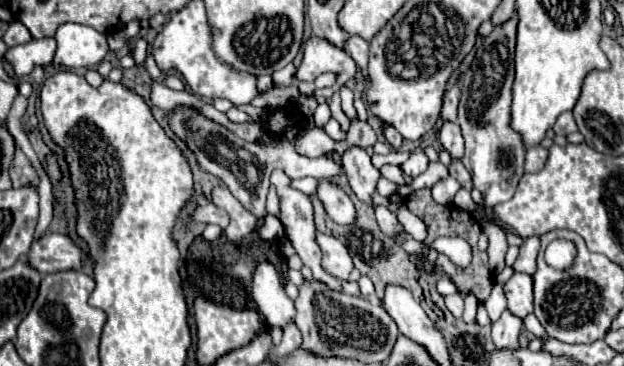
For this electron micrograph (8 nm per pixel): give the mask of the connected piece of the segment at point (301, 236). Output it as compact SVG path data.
M282 170L273 171L270 177L270 182L277 186L277 192L279 192L279 196L281 196L281 214L279 214L279 220L281 220L281 224L285 226L285 232L287 232L287 236L289 236L293 248L297 250L299 258L303 260L305 266L311 268L311 272L313 272L313 280L323 282L323 284L329 286L331 290L343 292L341 282L339 282L337 278L333 278L329 272L325 272L325 270L321 268L321 250L319 250L319 246L317 246L317 242L315 242L315 232L317 232L317 230L315 230L315 224L313 224L313 204L311 204L309 196L305 196L305 194L299 192L299 190L289 188L289 182L291 182L291 180L285 176L284 171Z

